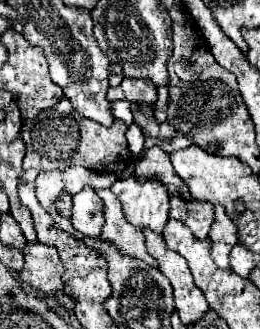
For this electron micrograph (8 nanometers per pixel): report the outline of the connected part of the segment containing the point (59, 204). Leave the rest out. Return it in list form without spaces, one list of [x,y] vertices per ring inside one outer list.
[[[62,193],[62,195],[54,201],[54,205],[56,205],[56,211],[58,211],[62,217],[66,217],[66,219],[72,217],[72,195],[70,195],[70,193]]]

